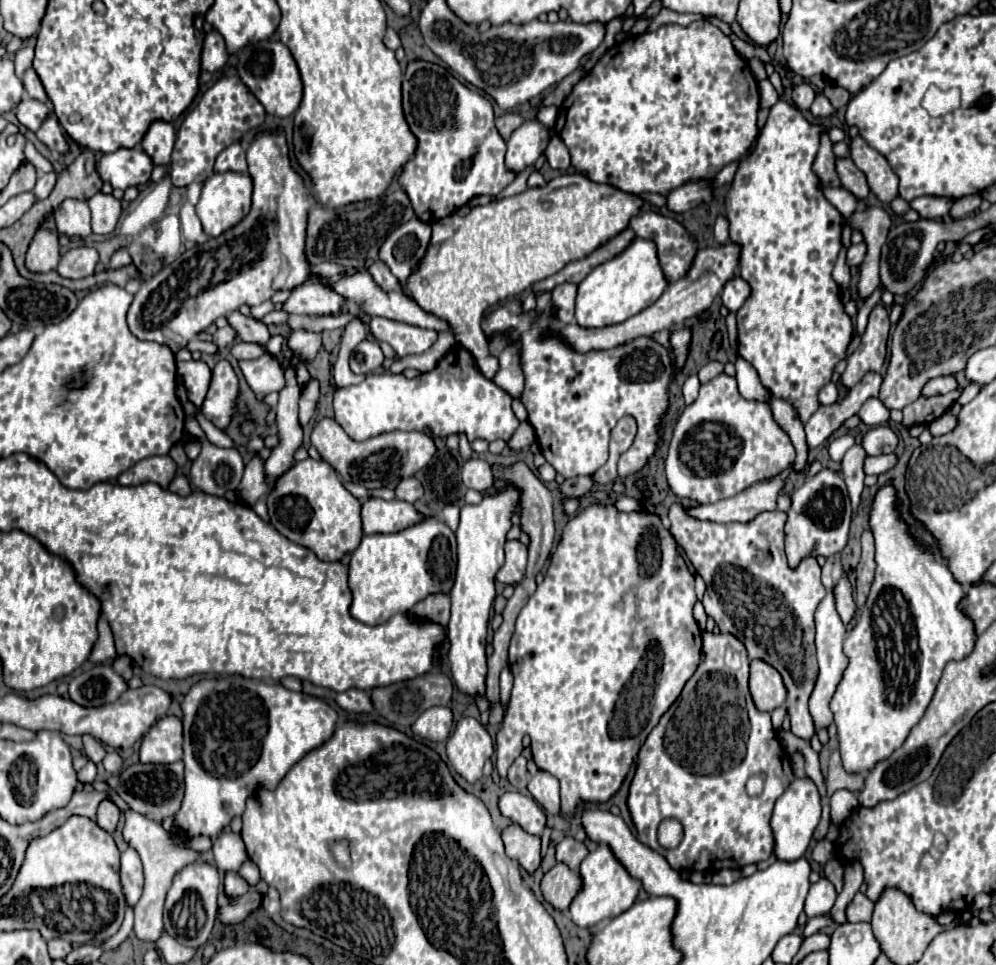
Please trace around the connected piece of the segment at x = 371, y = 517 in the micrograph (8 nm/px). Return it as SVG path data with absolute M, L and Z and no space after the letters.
M370 498L362 504L364 534L400 532L422 520L424 520L424 514L420 514L410 502L404 502L398 498L396 500Z

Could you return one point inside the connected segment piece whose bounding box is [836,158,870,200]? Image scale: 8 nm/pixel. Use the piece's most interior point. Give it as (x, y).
(852, 179)

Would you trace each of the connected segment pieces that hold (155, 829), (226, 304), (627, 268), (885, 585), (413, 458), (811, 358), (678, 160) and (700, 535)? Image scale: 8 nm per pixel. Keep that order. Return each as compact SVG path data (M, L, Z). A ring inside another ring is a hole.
M126 810L124 814L126 814L124 840L140 854L142 864L144 864L144 878L146 878L144 894L138 900L138 904L134 906L134 936L138 940L142 940L142 942L156 942L158 936L164 930L162 908L164 908L166 892L168 892L168 888L172 884L172 876L180 868L196 862L200 858L200 852L190 850L190 848L178 848L176 844L172 844L168 832L160 824L156 824L154 820L148 820L146 816L142 816L138 812L132 812L132 810Z
M258 134L246 158L248 176L254 184L248 216L222 236L186 250L156 276L142 282L128 310L128 328L138 340L154 340L178 352L218 316L228 316L242 304L256 306L270 300L278 290L320 282L310 276L304 256L306 218L314 198L290 168L284 134Z
M634 238L634 242L620 256L596 266L578 284L576 322L582 328L602 328L602 326L620 324L636 316L644 308L652 306L662 296L666 286L668 282L658 264L656 246L650 240Z
M890 482L880 488L874 498L870 530L876 538L876 578L856 628L844 640L848 668L844 670L844 676L830 700L844 770L856 774L870 772L880 760L886 760L904 744L908 732L924 716L944 666L952 660L962 660L968 656L976 640L972 622L958 610L958 602L964 598L964 588L952 578L952 572L942 560L936 560L928 548L920 548L908 534L908 526L896 512L896 492Z
M324 418L314 426L312 446L340 474L342 480L360 484L370 490L376 490L376 488L394 490L400 480L414 476L436 454L434 438L426 432L394 430L394 432L384 432L380 436L374 436L366 442L356 442L350 436L346 436L346 432L332 418Z
M778 100L768 112L754 154L740 162L726 198L730 240L742 246L738 274L752 288L750 298L736 314L738 352L756 368L772 396L788 400L796 408L804 424L818 410L818 390L830 382L832 368L844 358L854 334L852 320L844 314L838 298L838 284L832 280L832 268L840 252L840 212L822 196L818 176L812 172L820 132L824 132L822 126L808 122L798 108Z
M698 20L692 22L688 28L682 28L678 24L668 24L668 26L660 26L656 32L646 32L642 36L624 40L622 44L616 44L614 48L610 48L600 60L598 64L586 74L586 78L582 78L572 94L566 98L554 132L564 140L566 148L570 150L570 158L572 158L572 166L578 172L584 172L590 180L600 182L600 184L610 184L616 186L624 192L632 192L632 194L644 194L644 192L656 192L656 194L668 194L670 190L690 182L690 180L700 180L700 178L714 178L726 164L740 160L750 144L754 142L758 128L756 128L756 116L758 116L758 106L760 106L760 96L758 96L758 86L756 80L748 68L748 62L738 56L738 52L734 50L730 38L714 24Z
M674 504L670 508L670 532L676 540L676 544L686 552L688 560L696 568L696 572L706 582L704 592L704 608L706 614L714 618L720 632L736 636L748 652L750 660L764 660L766 664L772 664L784 680L786 686L786 712L790 716L792 732L798 738L810 740L816 732L814 720L808 712L808 698L812 694L812 688L818 678L818 664L816 664L816 648L814 648L814 612L820 604L820 600L826 596L826 588L820 582L820 564L816 558L806 556L800 560L796 568L788 566L786 554L784 554L784 524L786 524L786 512L774 510L774 512L760 512L750 522L702 522L696 518L690 518L680 504ZM758 534L766 534L768 538L768 550L772 554L770 562L756 560L756 548L758 548Z

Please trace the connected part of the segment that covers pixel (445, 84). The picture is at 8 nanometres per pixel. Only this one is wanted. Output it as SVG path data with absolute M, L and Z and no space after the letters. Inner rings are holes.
M412 60L404 72L402 96L408 126L418 138L418 150L414 160L404 166L400 184L422 222L432 224L446 218L474 196L496 196L516 178L504 166L506 142L494 126L492 104L458 82L446 68Z

